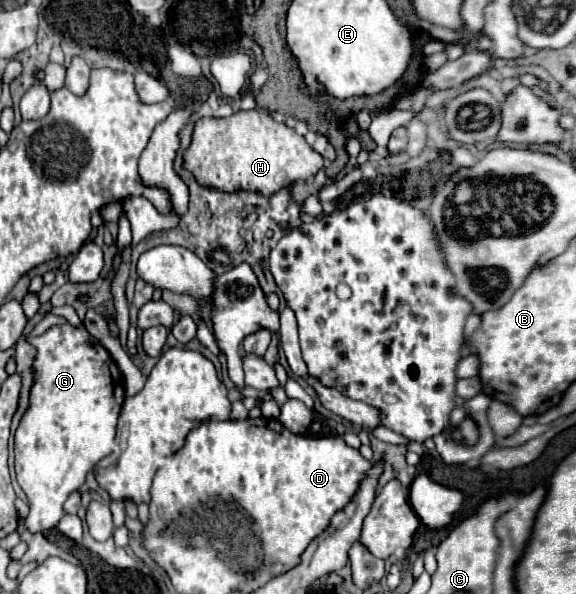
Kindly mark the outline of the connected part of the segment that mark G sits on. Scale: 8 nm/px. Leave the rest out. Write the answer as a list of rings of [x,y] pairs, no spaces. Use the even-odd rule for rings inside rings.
[[[58,324],[46,334],[32,338],[36,346],[34,356],[34,384],[30,388],[28,408],[16,428],[16,480],[26,492],[30,514],[26,516],[26,528],[30,532],[42,532],[54,528],[64,516],[66,498],[86,482],[86,474],[112,452],[118,412],[124,404],[124,382],[116,362],[100,346],[100,342],[86,330],[84,324]]]

